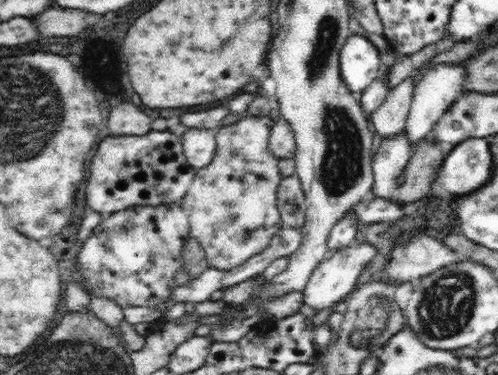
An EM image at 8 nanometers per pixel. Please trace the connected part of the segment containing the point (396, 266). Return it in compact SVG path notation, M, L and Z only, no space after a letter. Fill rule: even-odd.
M419 233L409 243L397 245L393 249L386 267L392 279L406 282L417 277L425 277L449 263L455 263L449 247L445 247L433 237Z

